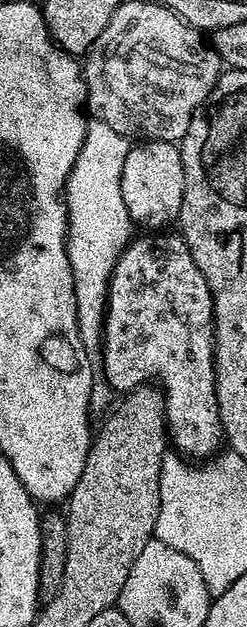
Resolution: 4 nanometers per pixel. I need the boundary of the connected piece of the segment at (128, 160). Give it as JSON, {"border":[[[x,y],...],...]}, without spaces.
{"border":[[[140,141],[132,144],[125,155],[125,167],[121,171],[121,199],[125,199],[125,211],[129,211],[136,226],[144,225],[144,230],[159,231],[170,223],[178,222],[181,199],[185,195],[185,167],[181,163],[179,146],[173,141]]]}

